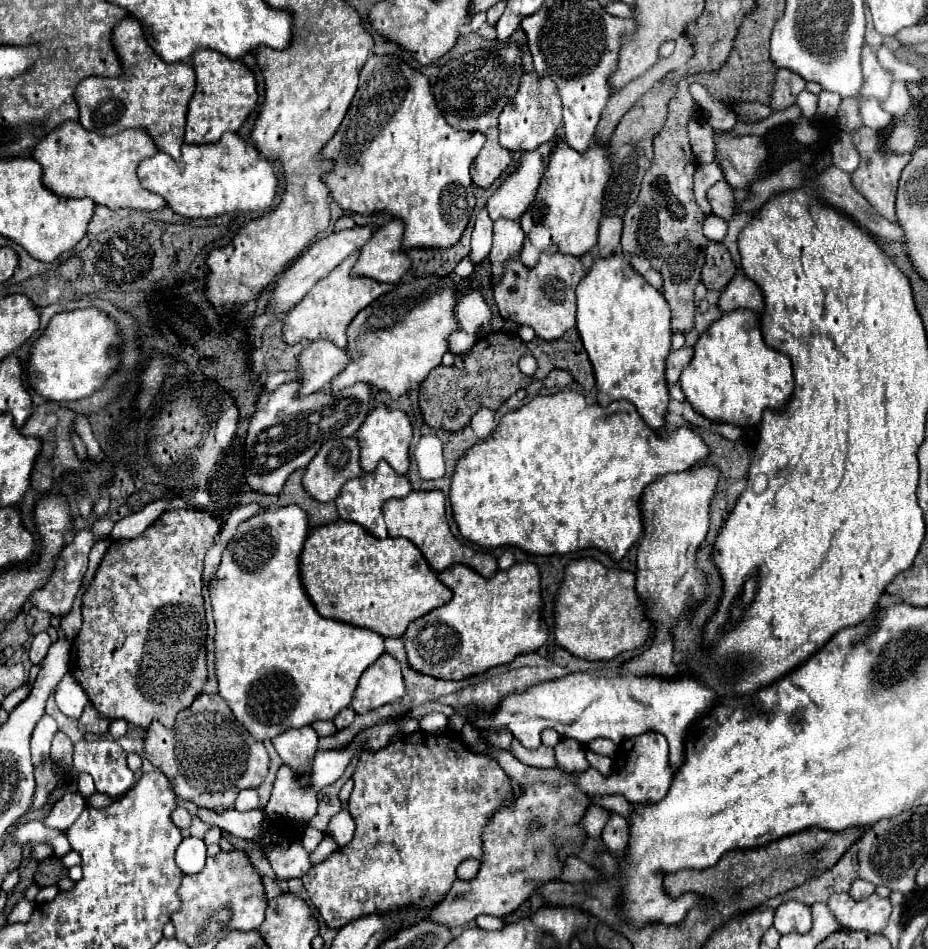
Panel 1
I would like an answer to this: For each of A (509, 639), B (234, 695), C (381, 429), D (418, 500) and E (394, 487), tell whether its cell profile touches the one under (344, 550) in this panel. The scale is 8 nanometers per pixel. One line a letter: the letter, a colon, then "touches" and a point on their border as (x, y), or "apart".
A: touches (437, 607)
B: touches (314, 604)
C: apart
D: touches (418, 549)
E: touches (363, 528)

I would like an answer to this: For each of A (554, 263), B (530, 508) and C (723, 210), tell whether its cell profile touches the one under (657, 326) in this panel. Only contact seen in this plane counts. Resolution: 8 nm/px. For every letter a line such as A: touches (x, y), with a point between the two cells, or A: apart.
A: touches (575, 298)
B: touches (636, 411)
C: apart

